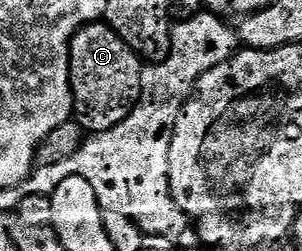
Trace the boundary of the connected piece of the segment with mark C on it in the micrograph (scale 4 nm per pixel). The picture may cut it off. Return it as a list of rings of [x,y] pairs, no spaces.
[[[103,21],[83,26],[70,44],[70,84],[75,121],[89,135],[101,134],[126,120],[140,100],[142,59]]]

